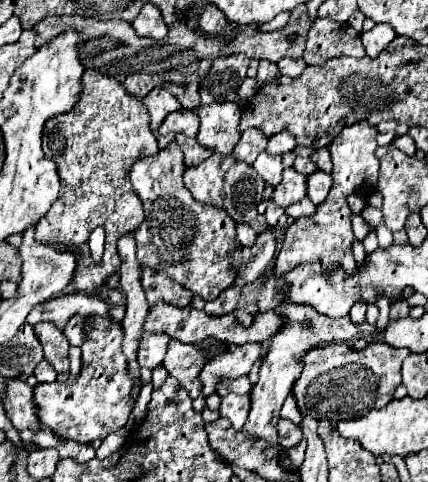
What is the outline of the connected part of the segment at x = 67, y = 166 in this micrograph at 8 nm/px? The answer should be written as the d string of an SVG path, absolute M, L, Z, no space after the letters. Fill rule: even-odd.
M87 70L81 78L81 94L77 104L71 112L59 114L55 118L47 120L47 126L43 130L43 152L47 158L51 158L57 164L57 174L61 180L61 192L59 198L51 204L49 212L35 224L35 240L47 246L69 246L77 254L77 268L73 272L73 286L79 292L95 294L109 276L113 276L119 270L119 254L117 254L117 240L123 234L135 232L145 214L143 204L139 202L139 196L133 192L133 186L129 182L131 166L147 156L153 156L159 152L157 138L149 128L147 122L147 108L141 104L141 100L129 96L121 84L117 84L113 78L107 78L103 74L97 74L95 70ZM97 228L105 228L105 254L101 264L93 264L89 256L87 238Z

